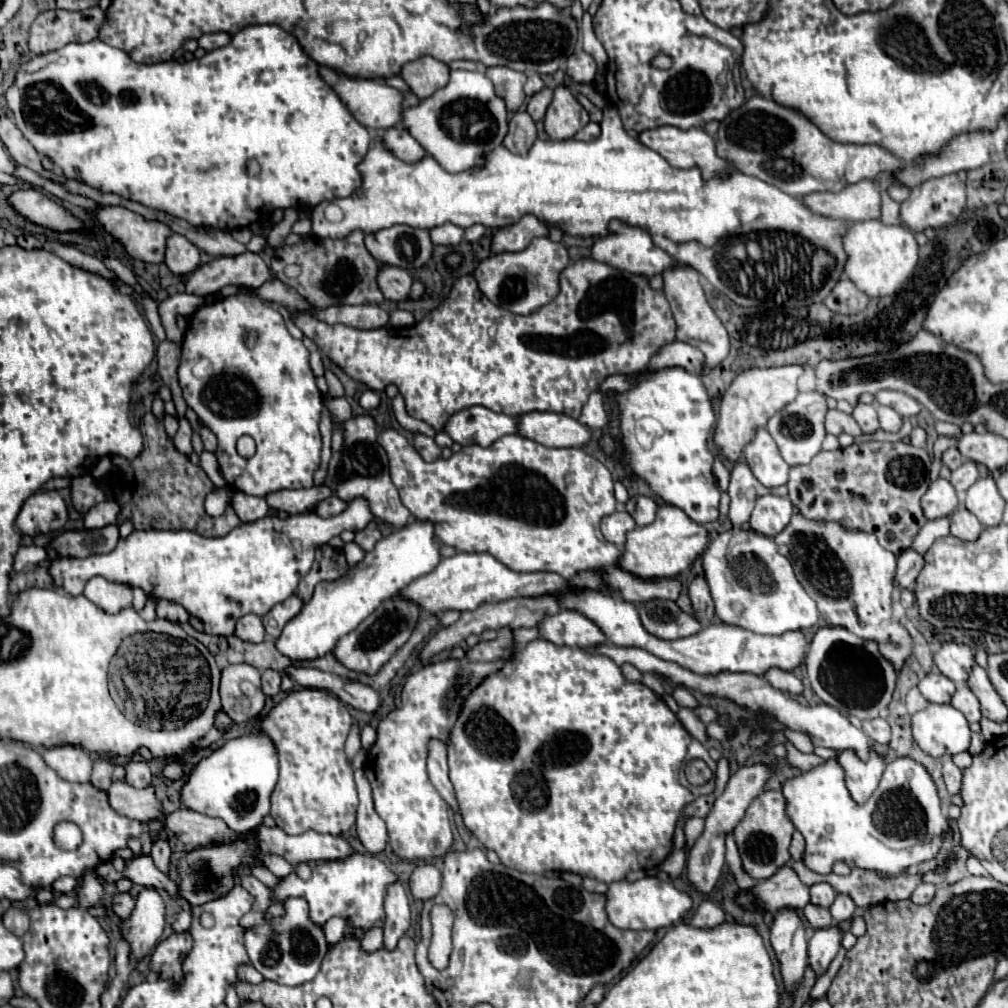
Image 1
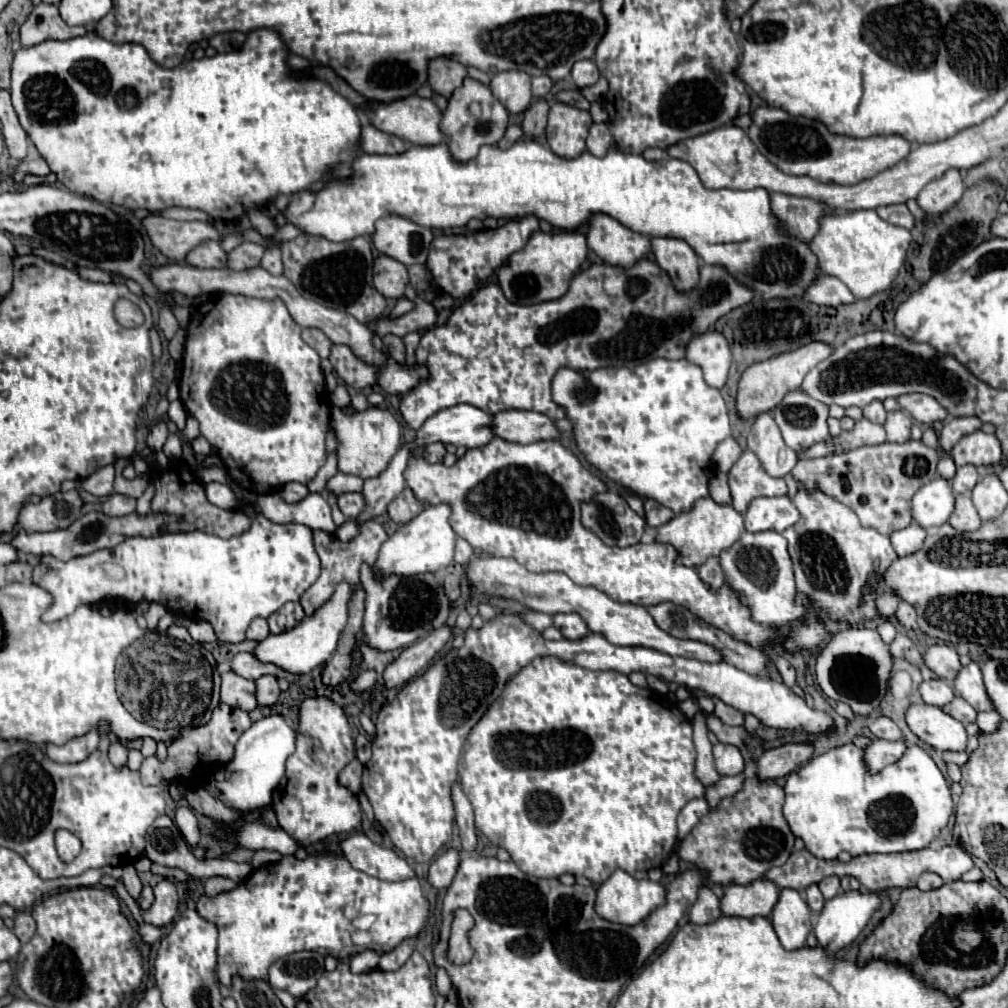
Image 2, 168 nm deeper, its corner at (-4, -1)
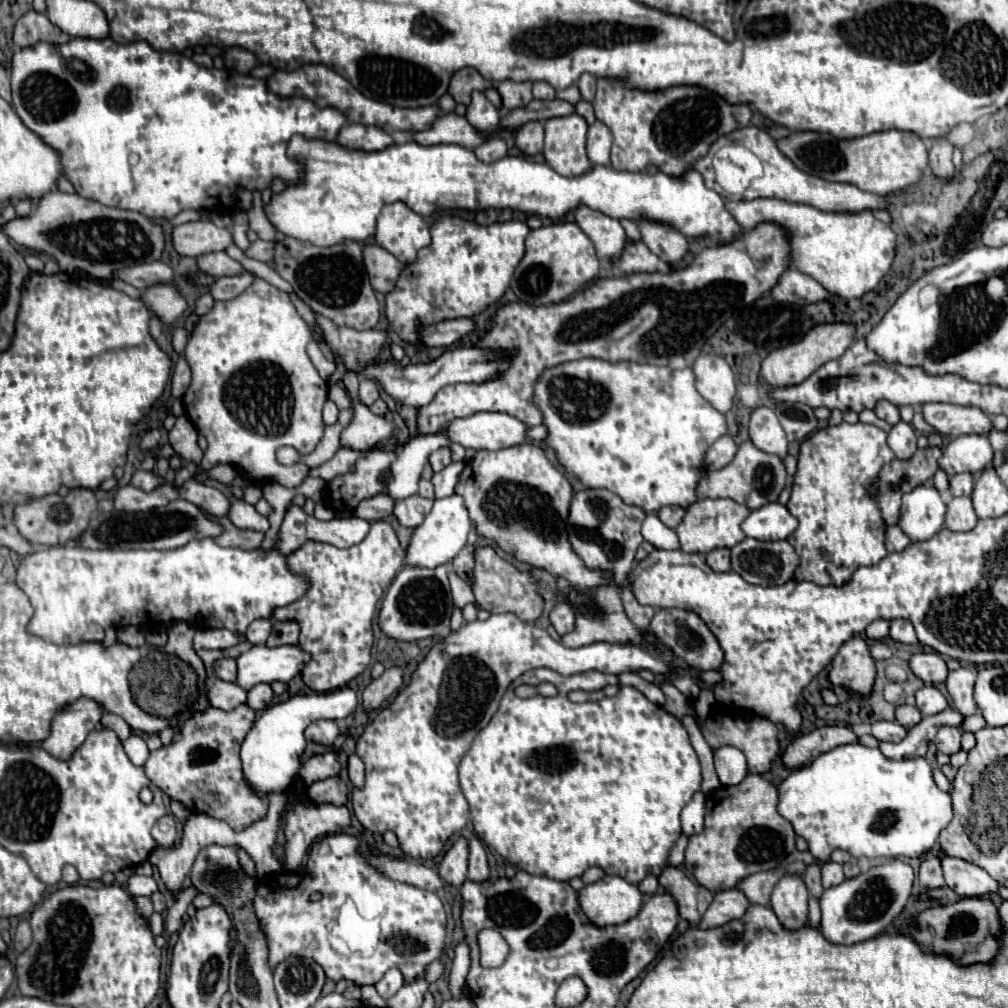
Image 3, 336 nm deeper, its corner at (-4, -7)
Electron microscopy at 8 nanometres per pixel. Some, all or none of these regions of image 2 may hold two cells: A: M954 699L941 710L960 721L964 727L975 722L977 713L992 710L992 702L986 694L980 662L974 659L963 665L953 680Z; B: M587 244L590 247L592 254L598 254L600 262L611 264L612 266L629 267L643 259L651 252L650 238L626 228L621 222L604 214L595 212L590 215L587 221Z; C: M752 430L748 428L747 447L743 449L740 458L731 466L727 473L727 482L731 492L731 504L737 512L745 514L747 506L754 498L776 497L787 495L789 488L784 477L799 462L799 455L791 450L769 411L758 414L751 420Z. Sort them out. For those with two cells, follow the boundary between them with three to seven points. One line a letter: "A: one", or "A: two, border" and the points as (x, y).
A: two, border (956, 694), (962, 697), (977, 712)
B: one
C: two, border (746, 447), (753, 451), (761, 465), (770, 474), (783, 477)

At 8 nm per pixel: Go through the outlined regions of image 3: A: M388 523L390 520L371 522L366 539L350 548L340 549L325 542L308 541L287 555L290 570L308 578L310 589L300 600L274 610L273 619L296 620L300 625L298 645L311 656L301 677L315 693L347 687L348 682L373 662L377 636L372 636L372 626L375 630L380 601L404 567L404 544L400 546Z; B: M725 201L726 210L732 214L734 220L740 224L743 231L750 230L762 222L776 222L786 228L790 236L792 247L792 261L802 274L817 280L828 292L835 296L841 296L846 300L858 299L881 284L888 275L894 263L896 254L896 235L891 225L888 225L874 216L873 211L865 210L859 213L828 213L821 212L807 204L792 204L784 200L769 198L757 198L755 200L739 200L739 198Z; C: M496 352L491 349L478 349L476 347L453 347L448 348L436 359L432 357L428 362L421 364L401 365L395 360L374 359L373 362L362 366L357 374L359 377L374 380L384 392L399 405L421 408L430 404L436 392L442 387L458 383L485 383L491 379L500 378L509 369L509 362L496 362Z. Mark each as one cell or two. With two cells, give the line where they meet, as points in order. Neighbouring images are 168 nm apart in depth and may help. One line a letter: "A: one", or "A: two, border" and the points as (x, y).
A: one
B: one
C: one

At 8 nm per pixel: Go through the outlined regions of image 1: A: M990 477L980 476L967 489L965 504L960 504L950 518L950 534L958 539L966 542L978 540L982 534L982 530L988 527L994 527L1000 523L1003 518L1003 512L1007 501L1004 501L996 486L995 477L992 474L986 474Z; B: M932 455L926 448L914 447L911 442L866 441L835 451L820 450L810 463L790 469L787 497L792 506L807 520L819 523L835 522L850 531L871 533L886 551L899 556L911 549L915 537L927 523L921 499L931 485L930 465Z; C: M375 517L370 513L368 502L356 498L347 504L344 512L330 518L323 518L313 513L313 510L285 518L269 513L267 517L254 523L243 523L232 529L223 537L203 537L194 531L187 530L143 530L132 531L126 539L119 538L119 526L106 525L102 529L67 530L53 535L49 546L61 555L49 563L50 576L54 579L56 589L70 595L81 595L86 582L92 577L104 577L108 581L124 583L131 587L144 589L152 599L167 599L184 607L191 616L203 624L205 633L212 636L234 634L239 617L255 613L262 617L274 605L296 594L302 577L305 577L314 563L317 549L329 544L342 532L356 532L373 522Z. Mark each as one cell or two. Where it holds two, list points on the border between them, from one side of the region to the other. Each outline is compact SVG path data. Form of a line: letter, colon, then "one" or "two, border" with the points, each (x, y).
A: two, border (963, 504), (974, 516), (985, 527)
B: one
C: two, border (119, 538), (115, 546), (108, 552), (94, 553), (82, 558), (75, 556), (61, 558)

